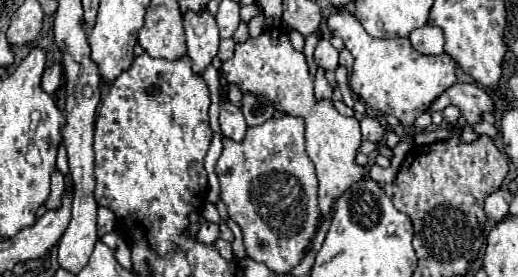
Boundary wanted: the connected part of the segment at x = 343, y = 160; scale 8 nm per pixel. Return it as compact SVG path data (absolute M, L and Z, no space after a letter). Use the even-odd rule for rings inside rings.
M266 28L258 38L248 38L244 44L236 44L234 56L222 64L222 72L228 84L236 84L242 92L262 94L274 102L278 110L306 120L306 154L316 166L318 204L322 216L326 216L332 202L366 174L366 168L354 164L354 156L362 142L358 120L338 114L330 100L314 98L314 78L308 72L304 54L292 48L288 34L282 28Z

